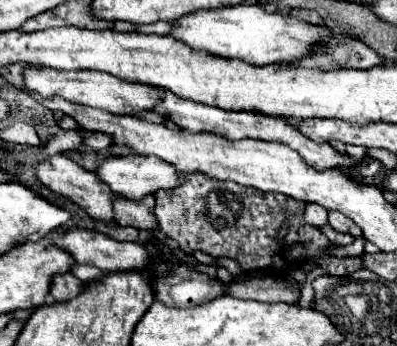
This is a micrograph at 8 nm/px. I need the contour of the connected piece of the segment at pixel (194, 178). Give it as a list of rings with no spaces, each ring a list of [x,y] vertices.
[[[193,171],[193,173],[181,173],[179,185],[173,189],[161,189],[155,193],[155,217],[159,221],[161,231],[175,239],[179,243],[179,247],[183,251],[203,251],[209,253],[211,257],[231,257],[235,259],[245,273],[253,273],[253,271],[271,271],[271,267],[275,269],[285,269],[285,261],[281,257],[281,247],[277,243],[273,243],[273,239],[277,237],[277,231],[281,227],[281,223],[287,219],[291,219],[291,229],[285,237],[285,243],[293,243],[293,241],[301,241],[307,245],[307,259],[315,257],[315,255],[323,255],[321,251],[331,245],[329,239],[311,225],[305,225],[301,221],[301,211],[305,209],[305,201],[297,201],[291,199],[287,195],[281,193],[259,193],[251,187],[241,187],[233,181],[217,181],[205,173]]]

